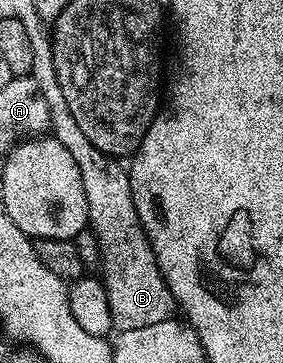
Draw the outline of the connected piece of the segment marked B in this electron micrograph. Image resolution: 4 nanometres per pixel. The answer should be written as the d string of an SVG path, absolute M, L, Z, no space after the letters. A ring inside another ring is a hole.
M46 26L42 30L42 48L38 44L32 44L33 70L30 73L33 80L40 87L40 92L44 95L44 100L48 104L50 116L50 130L53 136L57 138L62 146L67 147L68 152L76 161L79 167L80 178L84 187L85 202L88 203L88 226L94 233L95 240L98 241L100 255L100 276L108 294L109 310L112 312L112 320L115 329L118 332L124 330L140 330L141 327L152 326L153 323L159 323L171 319L177 311L175 298L167 283L164 282L160 274L158 263L155 260L154 251L151 249L150 240L142 229L138 215L135 210L135 202L131 196L131 182L129 171L117 159L106 156L100 150L92 146L92 142L84 137L80 131L80 126L72 118L71 111L64 99L64 92L60 89L58 79L56 78L54 55L51 48L51 33Z

